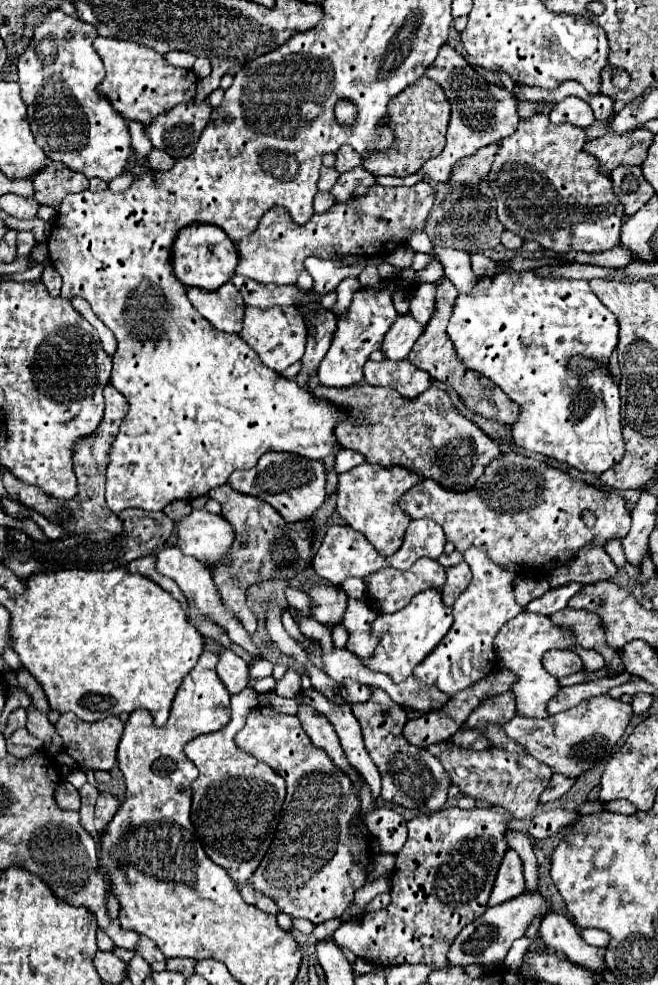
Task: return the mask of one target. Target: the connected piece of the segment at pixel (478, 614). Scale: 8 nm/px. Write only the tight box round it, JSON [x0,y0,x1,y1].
[414,547,522,697]

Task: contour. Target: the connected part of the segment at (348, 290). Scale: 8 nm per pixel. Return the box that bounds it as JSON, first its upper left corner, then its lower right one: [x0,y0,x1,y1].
[334,277,362,317]

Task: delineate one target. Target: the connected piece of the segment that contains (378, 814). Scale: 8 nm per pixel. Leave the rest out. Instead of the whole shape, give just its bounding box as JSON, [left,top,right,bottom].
[362,807,406,855]

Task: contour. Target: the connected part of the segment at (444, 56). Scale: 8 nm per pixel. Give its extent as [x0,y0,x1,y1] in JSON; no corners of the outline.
[390,45,518,187]

